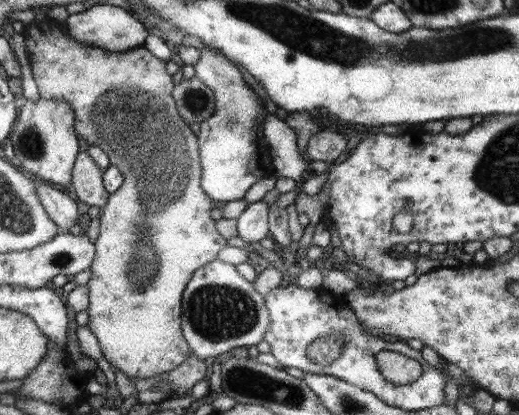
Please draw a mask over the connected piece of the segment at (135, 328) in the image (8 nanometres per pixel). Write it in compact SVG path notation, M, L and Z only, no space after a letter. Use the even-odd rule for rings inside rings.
M48 18L44 19L44 21L26 24L26 28L23 29L21 34L39 97L43 100L62 98L64 102L68 102L74 113L75 133L80 135L88 146L102 149L109 159L109 165L114 165L123 176L121 187L118 187L116 192L109 194L104 209L99 213L99 231L94 243L95 255L89 267L91 275L85 284L88 286L89 299L86 309L88 315L86 325L96 337L102 357L106 359L110 367L112 366L120 370L128 378L144 379L170 371L178 367L180 362L186 360L190 354L188 346L184 342L184 338L182 338L182 330L180 330L180 303L185 285L187 281L190 281L193 271L217 260L217 254L227 245L225 239L216 231L215 221L210 217L210 210L214 207L214 203L204 194L199 185L201 181L201 166L197 137L190 131L188 124L178 116L173 97L171 96L173 88L172 76L166 72L165 61L152 55L144 46L134 47L134 49L128 49L128 51L124 52L110 53L110 51L91 47L86 45L86 43L82 43L82 41L72 39L66 33L64 23L55 25Z

